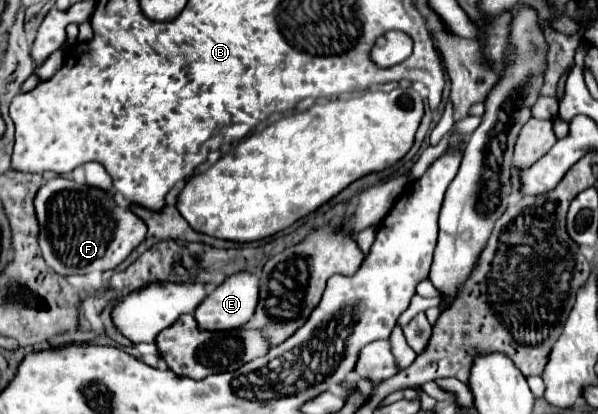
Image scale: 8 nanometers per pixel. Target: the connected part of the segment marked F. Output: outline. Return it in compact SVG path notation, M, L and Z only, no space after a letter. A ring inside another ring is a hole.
M55 176L47 184L43 184L35 196L35 212L39 218L39 246L43 250L45 262L61 276L71 276L71 274L85 276L93 270L105 272L119 266L143 242L147 234L147 226L129 208L121 208L115 204L117 202L113 192L89 184L79 184L65 176Z

